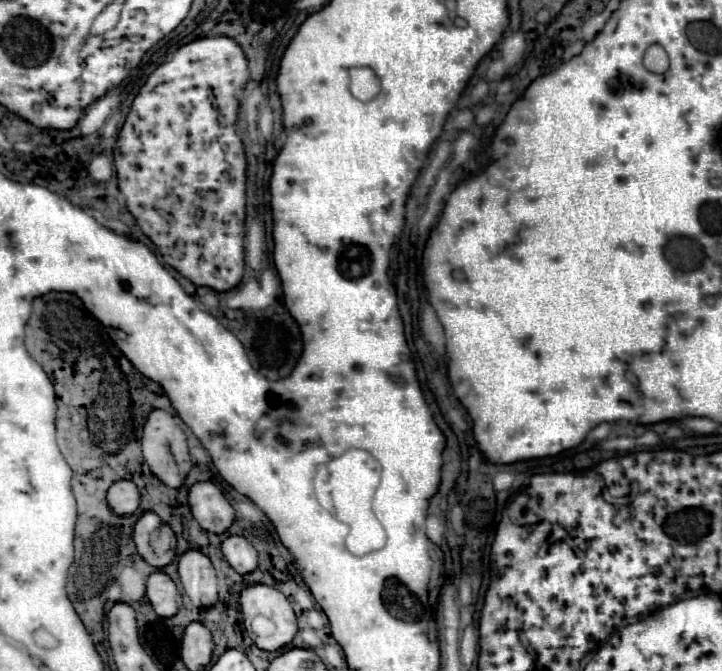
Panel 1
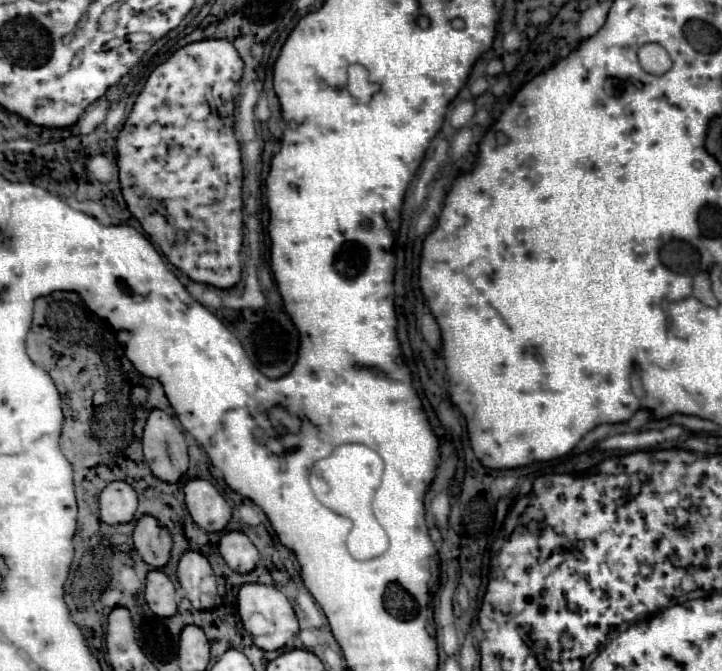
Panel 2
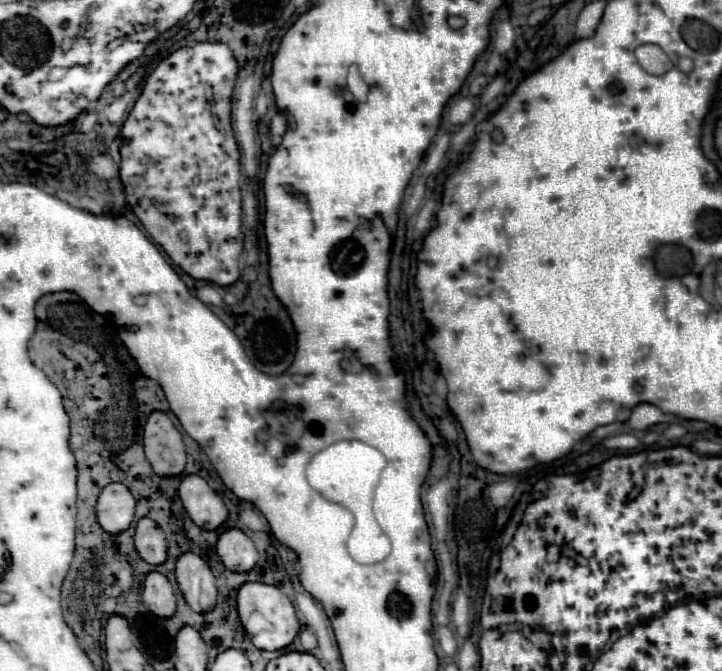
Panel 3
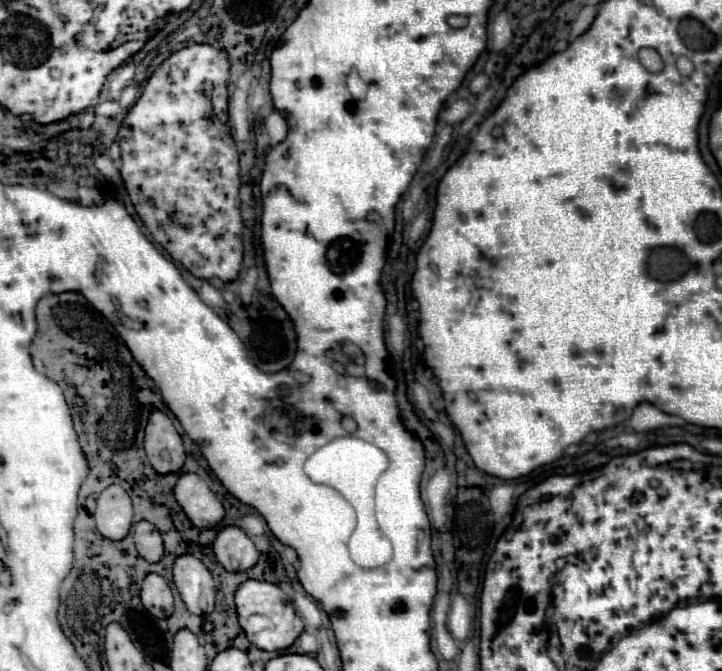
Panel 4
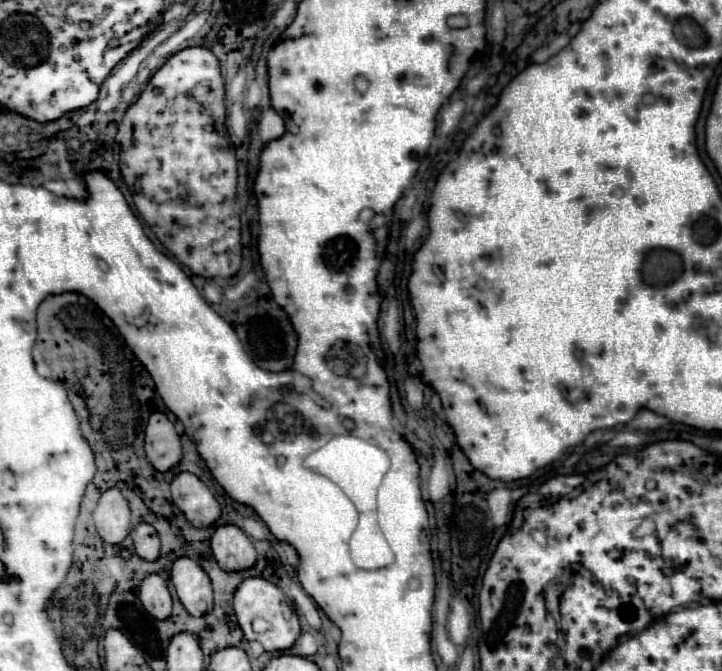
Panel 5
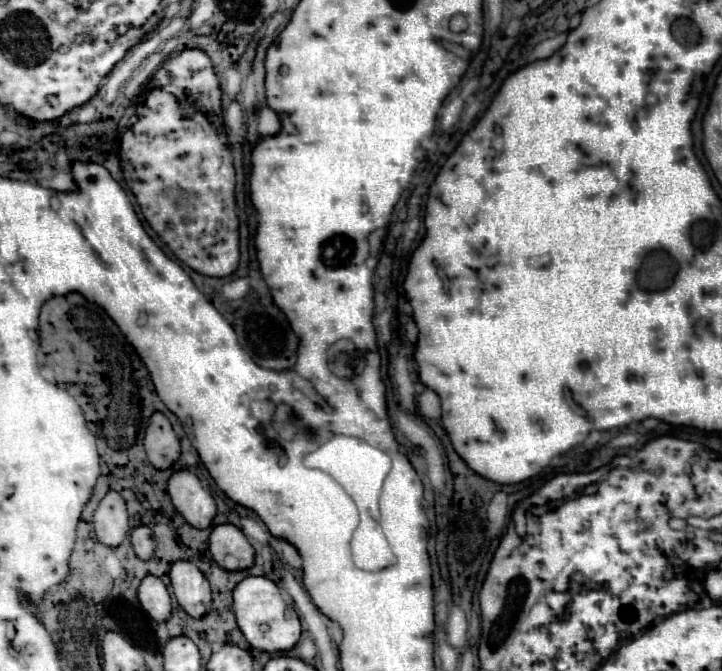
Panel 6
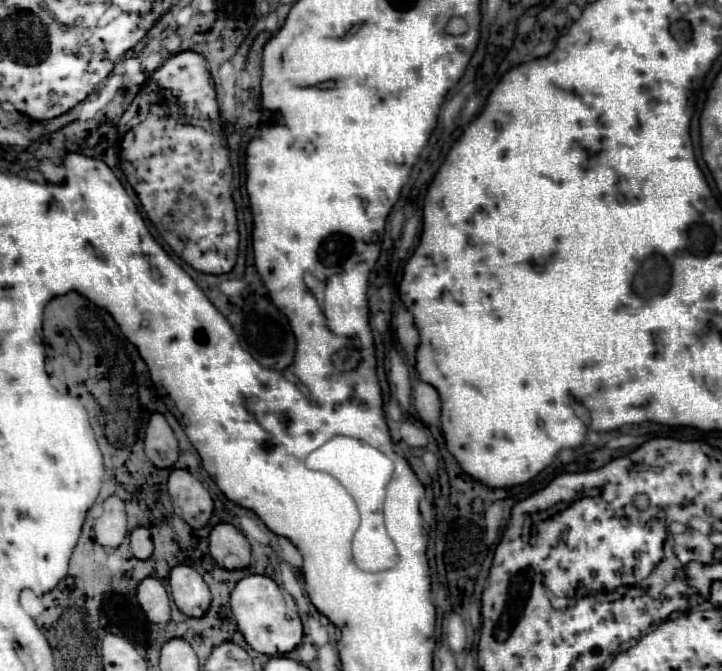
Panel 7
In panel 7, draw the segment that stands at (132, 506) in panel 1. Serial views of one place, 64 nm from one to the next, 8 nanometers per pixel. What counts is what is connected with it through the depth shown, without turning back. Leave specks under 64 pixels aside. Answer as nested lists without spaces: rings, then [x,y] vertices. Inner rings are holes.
[[[108,496],[104,500],[104,512],[94,524],[96,542],[106,548],[118,548],[128,534],[124,502],[118,496]]]

